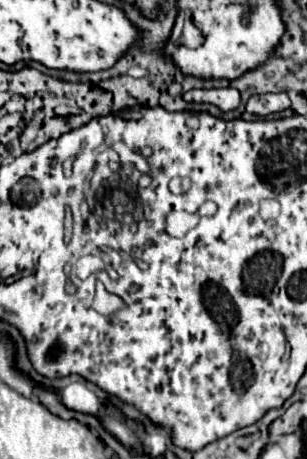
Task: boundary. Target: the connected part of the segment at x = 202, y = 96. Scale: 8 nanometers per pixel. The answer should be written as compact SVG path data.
M235 88L192 89L183 94L187 102L215 104L223 112L235 110L239 106L239 92Z

